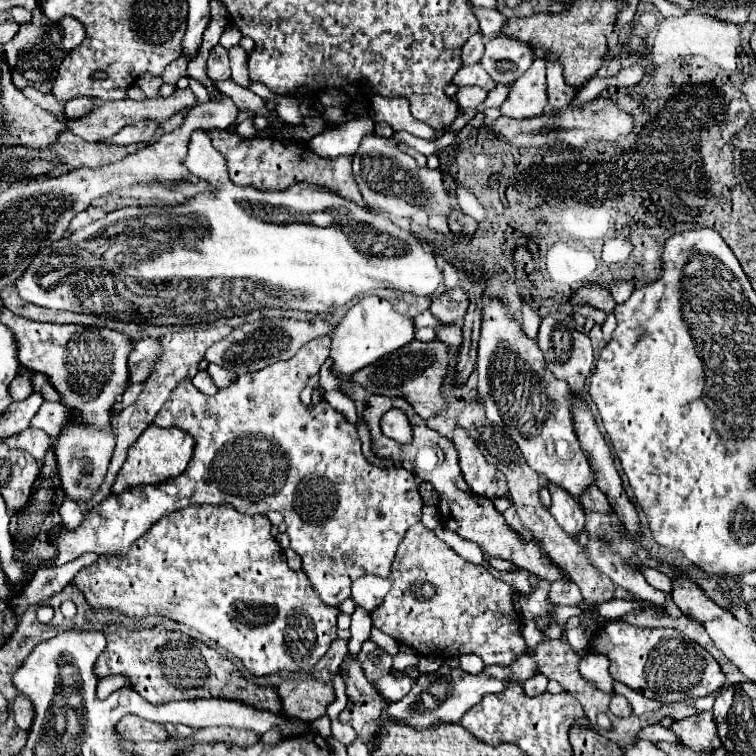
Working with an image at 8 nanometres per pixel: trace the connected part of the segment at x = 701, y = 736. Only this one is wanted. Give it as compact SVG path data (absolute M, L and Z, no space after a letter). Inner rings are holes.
M698 712L690 718L676 720L670 730L676 734L680 744L694 752L704 752L704 750L716 750L720 748L718 732L716 732L716 722L712 712Z

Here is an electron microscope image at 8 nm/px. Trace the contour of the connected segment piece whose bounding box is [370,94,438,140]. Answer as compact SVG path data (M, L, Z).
M372 94L370 104L372 104L372 118L376 122L386 122L396 132L404 130L404 132L410 132L418 138L426 138L426 140L438 138L438 132L434 136L434 130L428 124L416 120L410 114L410 104L406 98L382 98L378 94Z

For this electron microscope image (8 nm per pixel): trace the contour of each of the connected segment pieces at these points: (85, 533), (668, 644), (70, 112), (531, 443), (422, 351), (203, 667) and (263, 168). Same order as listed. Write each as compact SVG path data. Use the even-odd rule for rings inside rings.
M322 336L322 338L316 338L312 342L308 342L302 350L298 350L296 356L292 356L290 360L286 362L276 362L276 364L270 364L258 372L250 372L246 376L238 376L230 386L226 388L220 388L216 396L206 396L202 394L198 388L194 388L194 384L190 380L182 380L182 384L178 384L178 388L174 388L174 392L170 394L170 398L166 400L166 404L162 406L162 410L158 412L158 416L154 418L154 424L158 424L160 428L170 428L170 426L178 426L182 428L184 432L188 432L194 440L196 440L196 448L194 448L194 456L186 468L184 474L180 474L178 478L174 480L168 480L168 482L162 482L162 484L156 484L156 486L134 486L118 496L110 496L108 500L104 500L96 510L92 510L84 522L80 524L78 530L74 532L68 532L66 528L60 528L56 534L52 534L50 542L58 548L58 560L46 564L46 566L62 566L74 558L78 558L80 554L84 552L96 552L96 554L114 554L114 552L126 552L126 548L130 548L134 544L134 540L138 540L142 534L146 534L154 522L158 522L162 516L170 514L170 512L176 512L180 508L186 508L190 504L214 504L214 506L220 506L220 504L230 504L234 508L238 508L240 512L244 514L266 514L270 510L276 510L280 512L284 518L286 518L286 526L288 526L288 536L290 536L290 548L302 558L302 572L306 572L306 576L310 578L316 594L320 596L320 600L324 604L330 604L330 606L340 606L342 600L350 598L350 584L360 578L360 576L366 576L366 574L372 574L372 576L388 576L390 574L390 564L394 560L394 554L398 550L398 544L402 542L406 530L420 522L420 510L422 510L422 498L418 494L418 486L414 482L414 476L412 472L404 470L404 468L378 468L374 464L370 464L364 454L362 454L362 442L360 442L360 436L356 432L356 426L350 424L340 412L336 412L328 402L318 402L318 404L312 404L312 406L304 406L300 402L300 392L302 388L308 384L308 378L318 374L320 372L320 366L326 362L330 354L330 336ZM222 448L222 474L220 470L216 470L216 458L218 458L218 452Z
M610 622L596 630L590 638L590 652L604 654L610 662L610 676L634 692L660 700L680 702L700 696L708 696L720 690L726 682L720 664L700 648L694 640L682 636L674 628L638 628L622 622Z
M74 98L74 100L68 100L64 104L64 116L70 118L70 120L76 120L76 118L82 118L86 116L94 106L94 100L92 98Z
M488 298L484 300L482 308L482 332L480 332L480 342L478 342L478 392L482 396L482 402L486 406L486 418L506 430L514 442L520 446L528 466L548 478L554 484L560 484L566 492L572 496L580 496L594 480L594 474L590 470L588 458L582 452L578 438L574 434L574 422L572 422L572 410L570 410L570 400L568 396L568 384L558 382L558 378L546 368L544 356L540 346L530 340L524 330L520 328L518 320L508 314L508 306L500 298Z
M412 340L410 344L378 358L376 362L364 366L362 370L354 372L350 378L364 386L368 394L378 394L378 396L402 396L420 418L428 420L436 416L444 406L446 400L440 394L446 368L448 368L448 348L442 342L418 342Z
M104 624L104 634L106 648L94 664L94 674L98 678L112 674L128 678L132 688L152 704L164 704L180 698L224 696L244 700L254 708L270 710L274 714L282 712L282 700L276 688L256 686L254 682L246 680L226 656L182 632L172 632L162 626L126 628L122 624Z
M214 130L214 132L208 132L208 136L214 148L218 148L218 152L226 156L230 178L236 186L250 186L258 190L286 190L296 182L308 182L308 184L322 186L342 198L348 198L362 208L370 208L362 200L358 184L352 176L350 156L322 158L322 156L316 156L308 144L290 144L290 142L280 142L274 138L260 138L260 136L244 138L228 130Z

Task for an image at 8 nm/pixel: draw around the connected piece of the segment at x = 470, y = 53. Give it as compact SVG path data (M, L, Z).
M474 34L468 42L466 48L462 46L462 64L474 65L480 58L482 58L482 52L484 52L484 40L482 40L482 34Z

